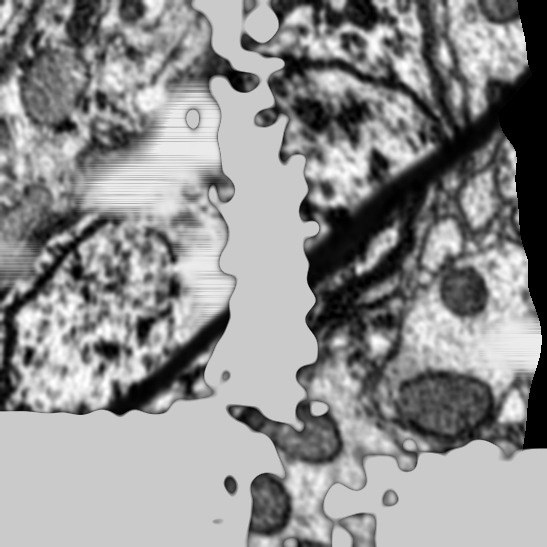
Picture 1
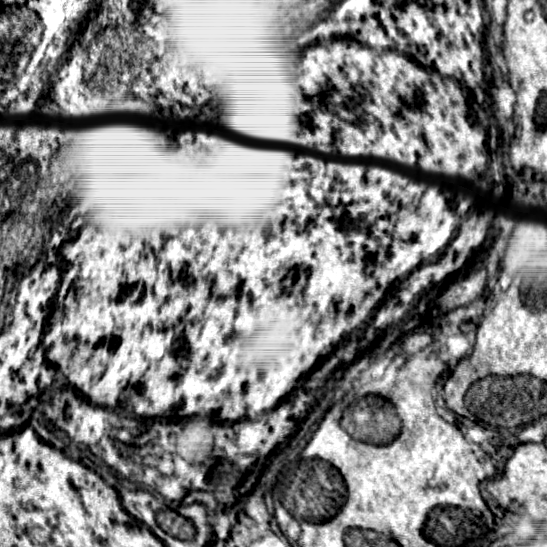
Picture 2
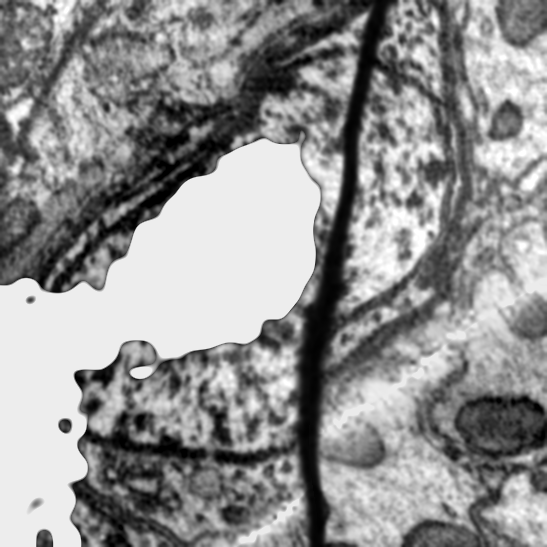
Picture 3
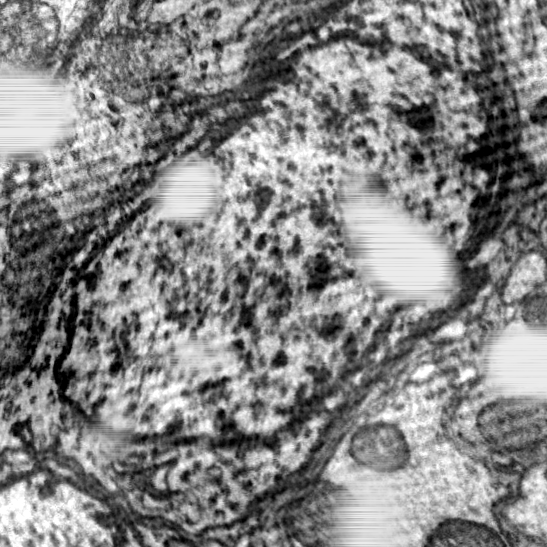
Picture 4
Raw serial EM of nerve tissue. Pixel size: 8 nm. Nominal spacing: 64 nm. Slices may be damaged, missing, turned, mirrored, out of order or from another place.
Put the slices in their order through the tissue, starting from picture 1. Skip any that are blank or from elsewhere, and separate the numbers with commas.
1, 2, 3, 4

